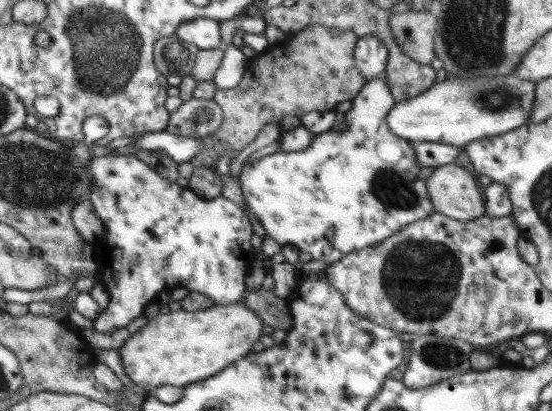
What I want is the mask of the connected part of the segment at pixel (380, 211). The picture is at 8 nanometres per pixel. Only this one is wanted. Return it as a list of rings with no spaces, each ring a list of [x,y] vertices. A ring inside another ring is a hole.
[[[383,71],[367,80],[352,100],[351,110],[346,114],[347,131],[327,130],[318,133],[304,150],[277,151],[243,165],[238,179],[242,197],[267,236],[281,246],[293,245],[314,260],[331,265],[352,251],[384,242],[402,227],[435,212],[425,180],[416,180],[421,167],[416,163],[411,141],[395,135],[387,125],[386,115],[395,103]]]

